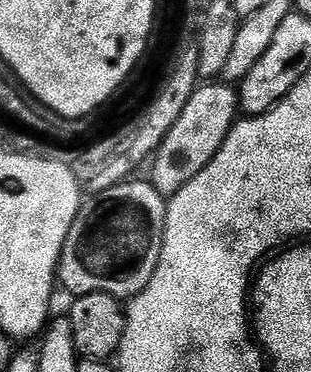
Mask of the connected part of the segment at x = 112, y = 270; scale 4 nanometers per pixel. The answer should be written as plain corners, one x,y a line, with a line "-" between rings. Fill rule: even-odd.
133,177
126,183
119,183
99,192
89,203
87,200
81,206
74,225
70,225
66,245
60,254
59,286
64,286
72,297
106,293
121,301
132,300
138,293
142,293
142,289
146,289
146,285
150,285
150,277
154,277
154,269
158,269
167,216
168,205
165,196
160,195
150,181
144,180
143,183
140,177

